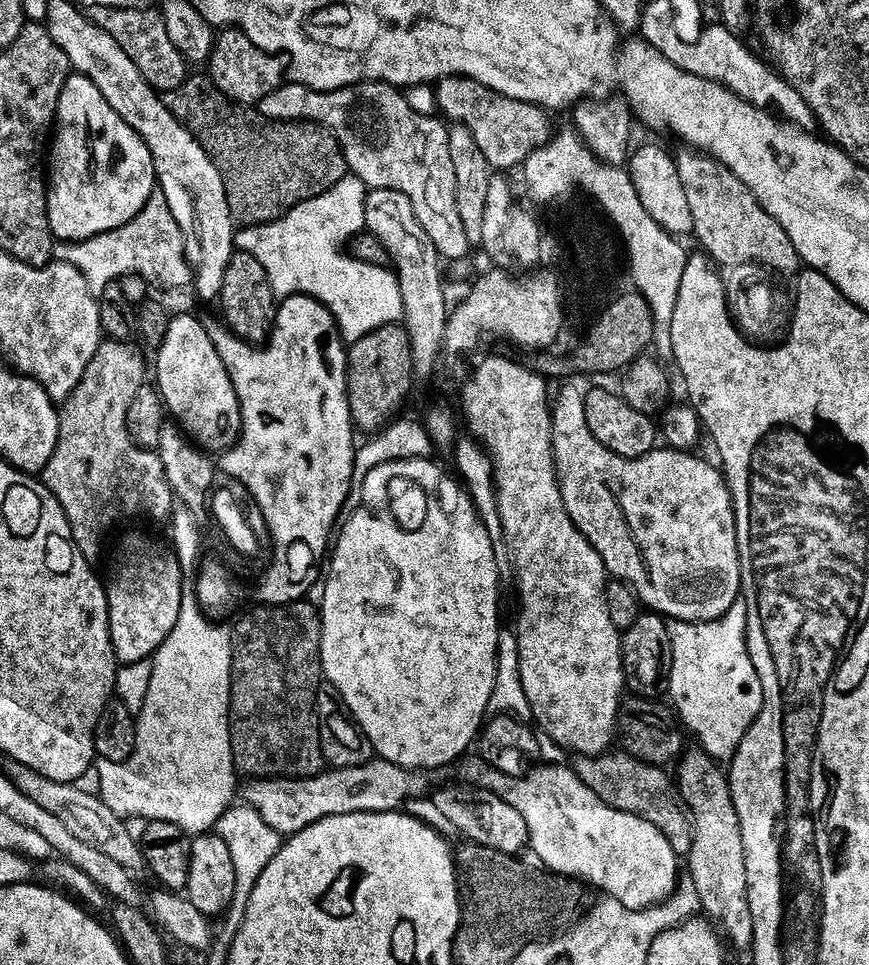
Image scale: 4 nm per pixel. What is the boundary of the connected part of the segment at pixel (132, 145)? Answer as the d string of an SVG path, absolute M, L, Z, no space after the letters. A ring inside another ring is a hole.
M79 74L68 77L68 85L60 99L58 131L50 148L50 176L52 201L49 204L47 201L46 211L52 235L60 242L89 240L126 226L144 211L158 188L154 158L144 139L122 119L118 110L110 106L110 102L106 102L102 90L98 90L90 78ZM130 164L136 164L136 170L140 170L140 180L128 180Z

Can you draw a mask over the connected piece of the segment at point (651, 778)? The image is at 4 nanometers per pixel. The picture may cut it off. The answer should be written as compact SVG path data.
M612 750L603 756L576 756L574 762L576 776L590 786L590 790L594 790L594 794L598 794L606 806L634 814L650 822L650 826L658 826L658 830L666 834L670 846L674 846L677 856L687 858L692 855L690 813L680 799L673 777L671 780L663 767L642 762L623 750Z

